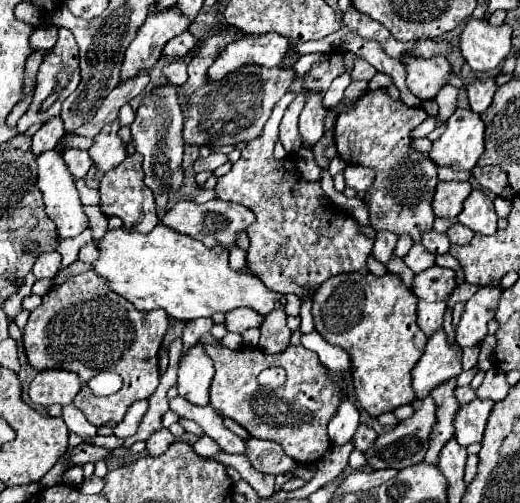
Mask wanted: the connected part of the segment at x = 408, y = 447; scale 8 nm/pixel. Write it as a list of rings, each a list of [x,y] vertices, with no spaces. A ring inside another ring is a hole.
[[[427,396],[425,400],[421,400],[421,404],[417,406],[415,414],[407,420],[403,420],[399,426],[395,426],[393,430],[377,436],[377,440],[373,442],[371,448],[367,448],[363,454],[367,458],[367,468],[369,470],[381,470],[381,468],[407,468],[411,464],[423,462],[425,452],[427,452],[427,444],[429,444],[429,434],[431,428],[435,424],[435,402],[431,396]]]

